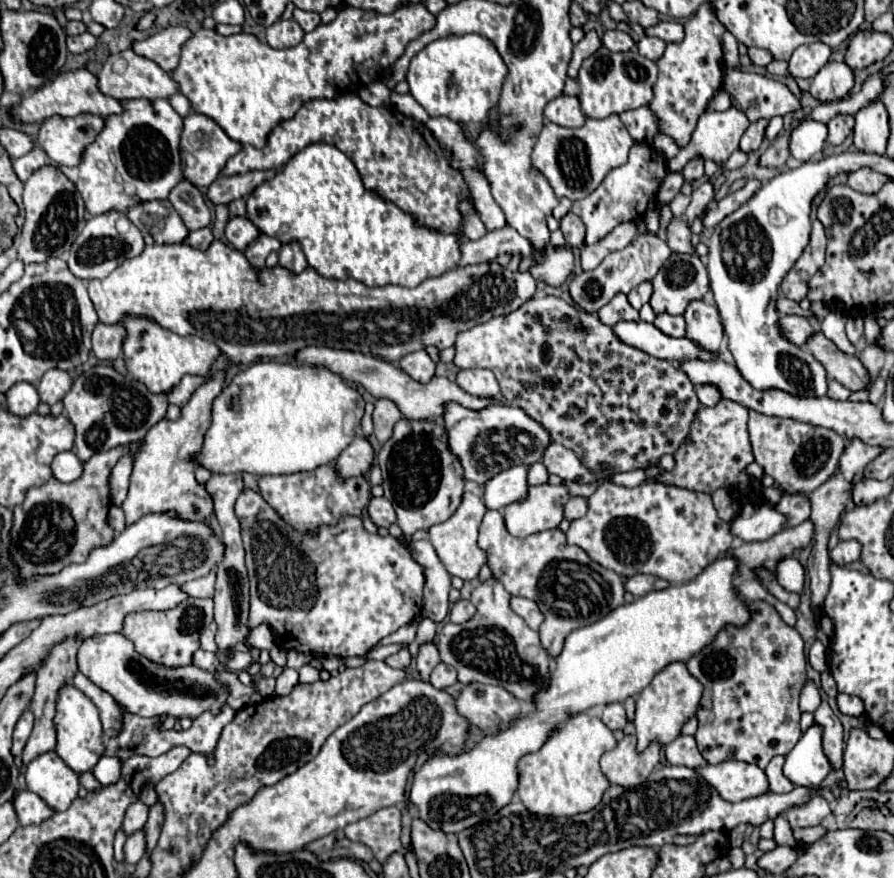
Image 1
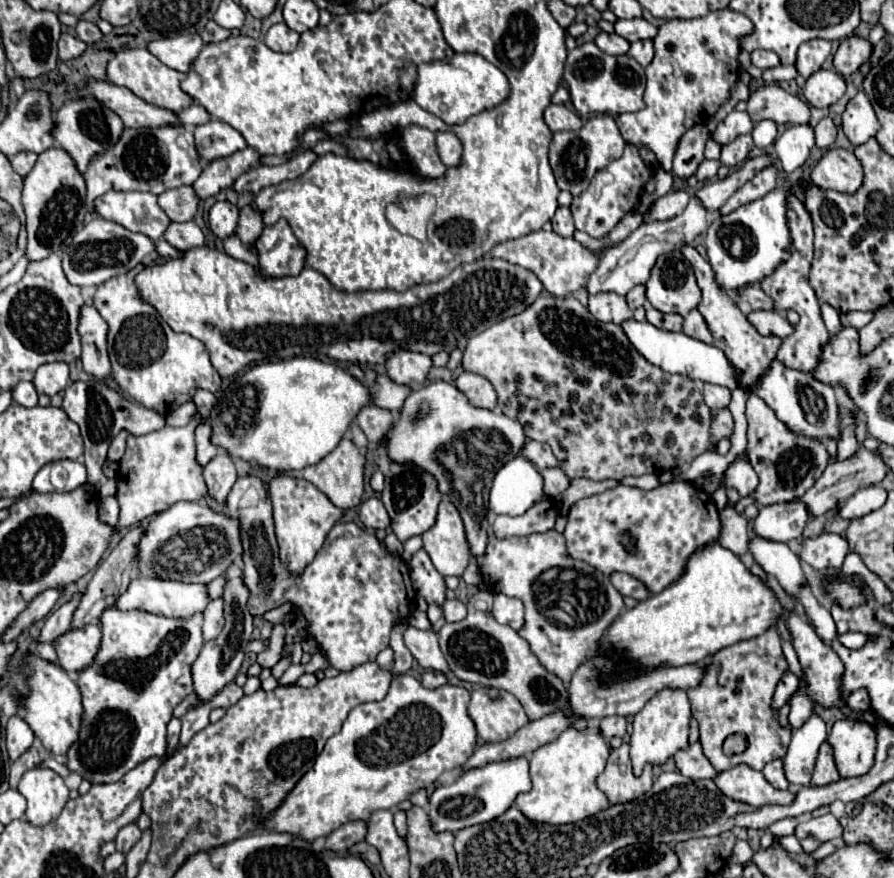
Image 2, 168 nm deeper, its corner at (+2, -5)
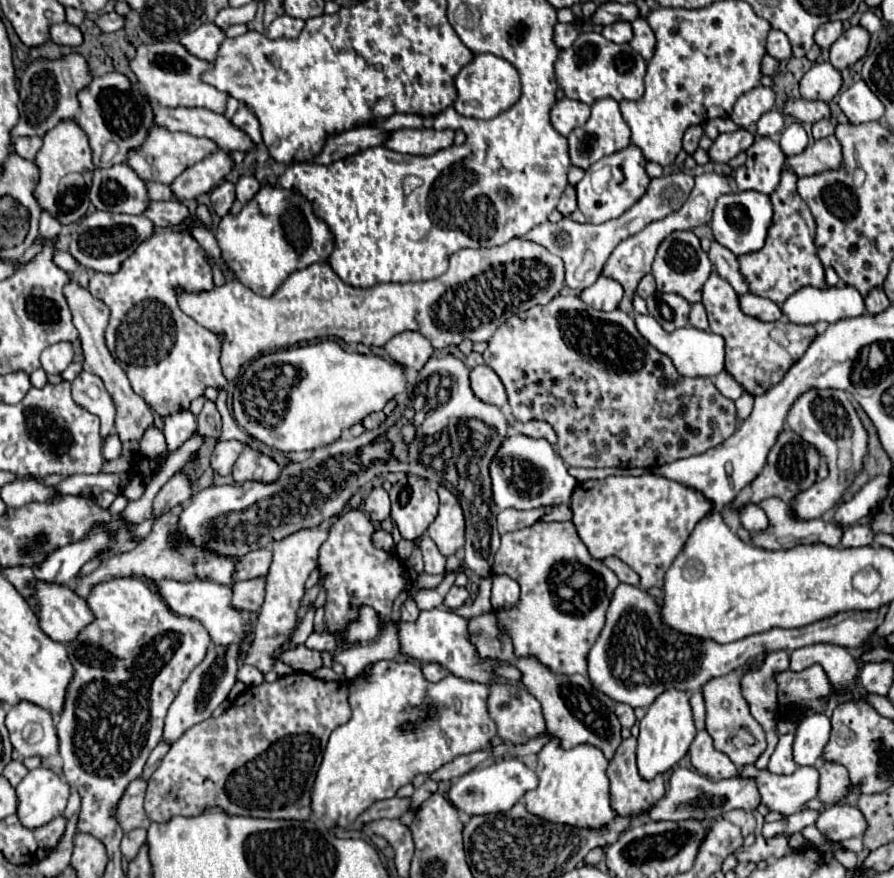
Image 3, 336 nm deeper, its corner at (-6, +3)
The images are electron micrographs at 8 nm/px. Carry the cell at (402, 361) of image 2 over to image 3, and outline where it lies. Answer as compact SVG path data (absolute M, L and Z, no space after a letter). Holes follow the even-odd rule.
M401 332L395 338L391 338L385 344L387 354L391 356L391 360L395 360L399 366L413 368L413 370L421 370L425 366L425 362L431 358L433 354L433 346L427 338L423 338L419 332Z

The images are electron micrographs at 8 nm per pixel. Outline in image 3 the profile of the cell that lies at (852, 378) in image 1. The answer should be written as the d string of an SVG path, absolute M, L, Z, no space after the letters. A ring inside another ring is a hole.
M791 170L781 172L781 182L777 190L771 194L773 202L773 226L769 228L769 236L765 246L759 252L747 254L739 258L741 274L747 278L749 288L757 296L767 296L769 300L778 305L782 305L785 300L795 294L797 290L805 286L825 286L825 272L823 264L817 258L817 248L815 248L815 218L811 216L809 208L805 202L801 202L801 196L797 194L797 174ZM782 288L783 293L777 297L775 290Z

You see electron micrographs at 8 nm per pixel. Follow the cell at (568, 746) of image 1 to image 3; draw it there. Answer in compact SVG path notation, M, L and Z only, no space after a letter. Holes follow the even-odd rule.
M553 738L549 744L543 746L543 750L537 756L539 762L535 772L539 776L539 786L523 796L525 806L531 814L537 814L551 822L585 828L599 828L615 818L615 810L611 808L609 798L609 780L605 774L609 760L605 758L605 754L601 754L601 750L589 744L565 750L561 742Z

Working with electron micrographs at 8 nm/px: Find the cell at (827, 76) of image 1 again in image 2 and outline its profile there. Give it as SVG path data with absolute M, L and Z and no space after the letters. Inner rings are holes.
M817 70L813 72L805 86L803 96L815 108L827 108L845 94L845 80L835 70Z

